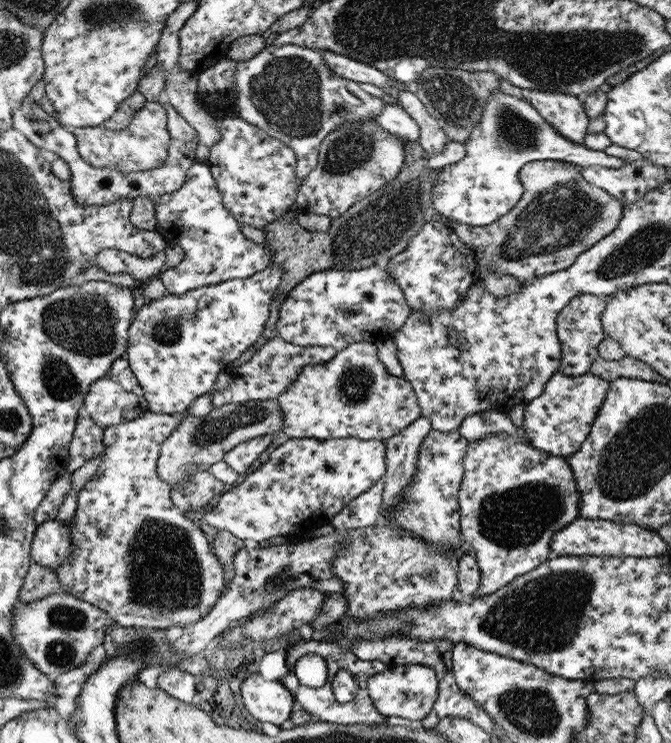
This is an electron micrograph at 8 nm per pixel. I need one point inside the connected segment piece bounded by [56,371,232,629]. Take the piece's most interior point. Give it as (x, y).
(136, 556)

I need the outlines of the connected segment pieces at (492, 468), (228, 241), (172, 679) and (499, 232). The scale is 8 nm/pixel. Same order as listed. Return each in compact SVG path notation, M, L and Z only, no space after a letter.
M493 434L482 440L467 441L463 461L464 474L459 490L461 542L470 544L476 552L481 583L475 596L494 594L515 578L534 570L552 558L551 538L579 517L580 498L568 457L536 450L524 436Z
M195 162L186 175L180 190L154 200L157 230L170 247L180 246L184 258L174 267L165 268L159 275L166 294L182 296L200 286L248 278L264 270L272 260L274 249L247 240L240 224L224 209L210 167Z
M164 668L158 674L158 687L170 694L172 698L182 700L184 704L192 705L192 698L198 694L198 681L198 677L188 674L188 672L181 672L179 669L168 670L168 668Z
M554 160L526 163L518 173L518 181L526 190L509 214L488 226L472 226L460 222L449 224L462 243L474 251L474 259L479 268L478 278L489 272L491 267L497 267L499 272L522 281L564 270L582 252L601 242L619 225L625 210L624 202L618 201L603 189L594 187L594 184L585 180L580 168L570 162Z

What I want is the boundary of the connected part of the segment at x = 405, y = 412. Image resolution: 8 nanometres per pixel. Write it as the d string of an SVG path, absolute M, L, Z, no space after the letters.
M369 342L349 344L328 362L303 366L298 378L276 400L284 415L284 438L288 439L385 440L398 434L421 415L421 408L410 382L404 377L390 374L385 364L378 358L377 345Z

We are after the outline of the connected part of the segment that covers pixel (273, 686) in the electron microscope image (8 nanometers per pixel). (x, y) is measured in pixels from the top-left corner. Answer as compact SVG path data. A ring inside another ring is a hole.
M259 673L250 674L242 682L240 691L246 710L256 720L278 727L288 723L295 701L282 682L265 680Z

